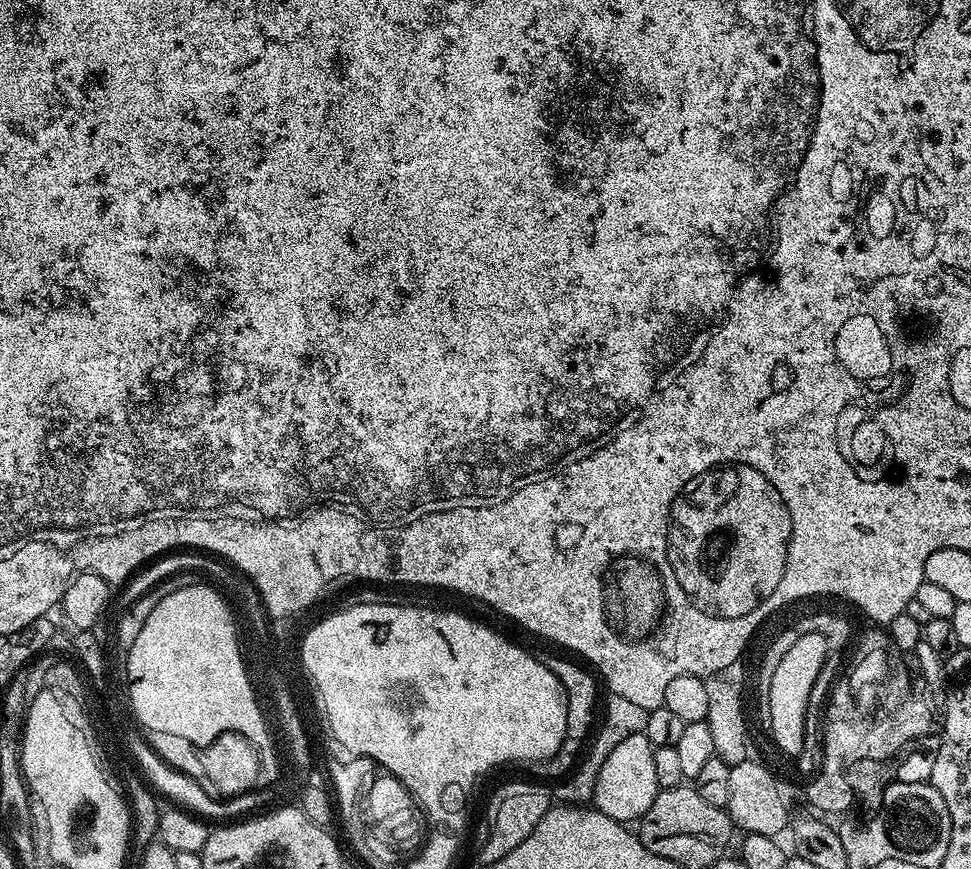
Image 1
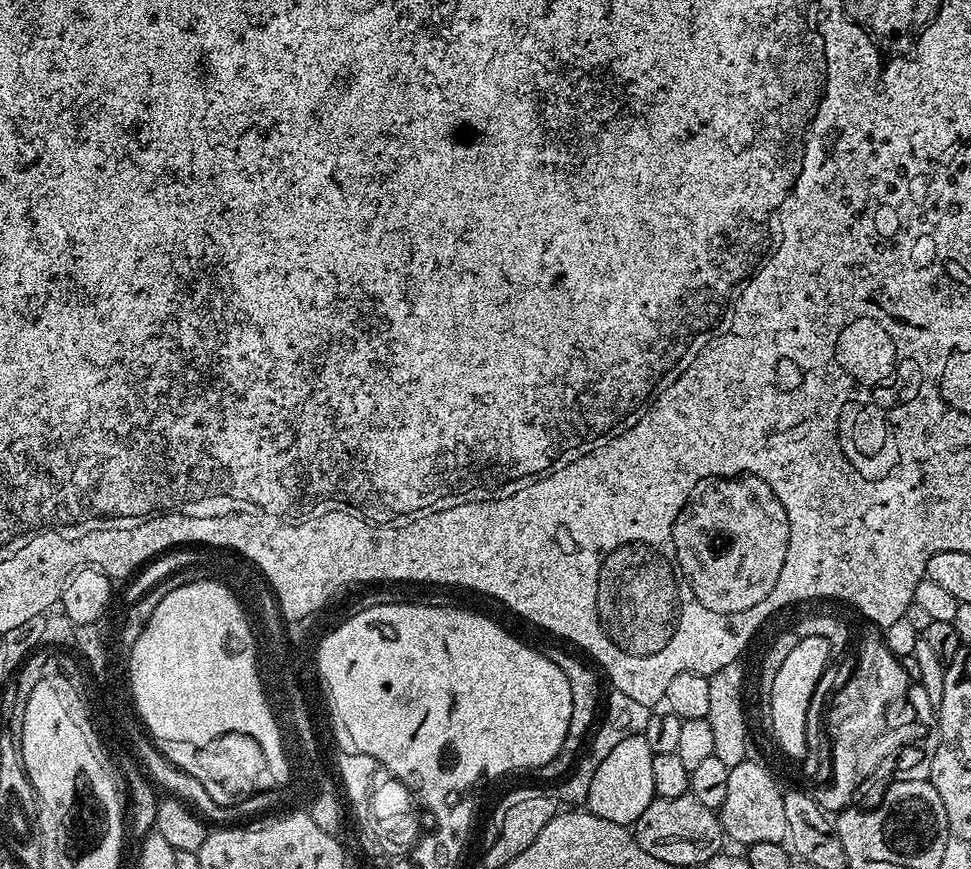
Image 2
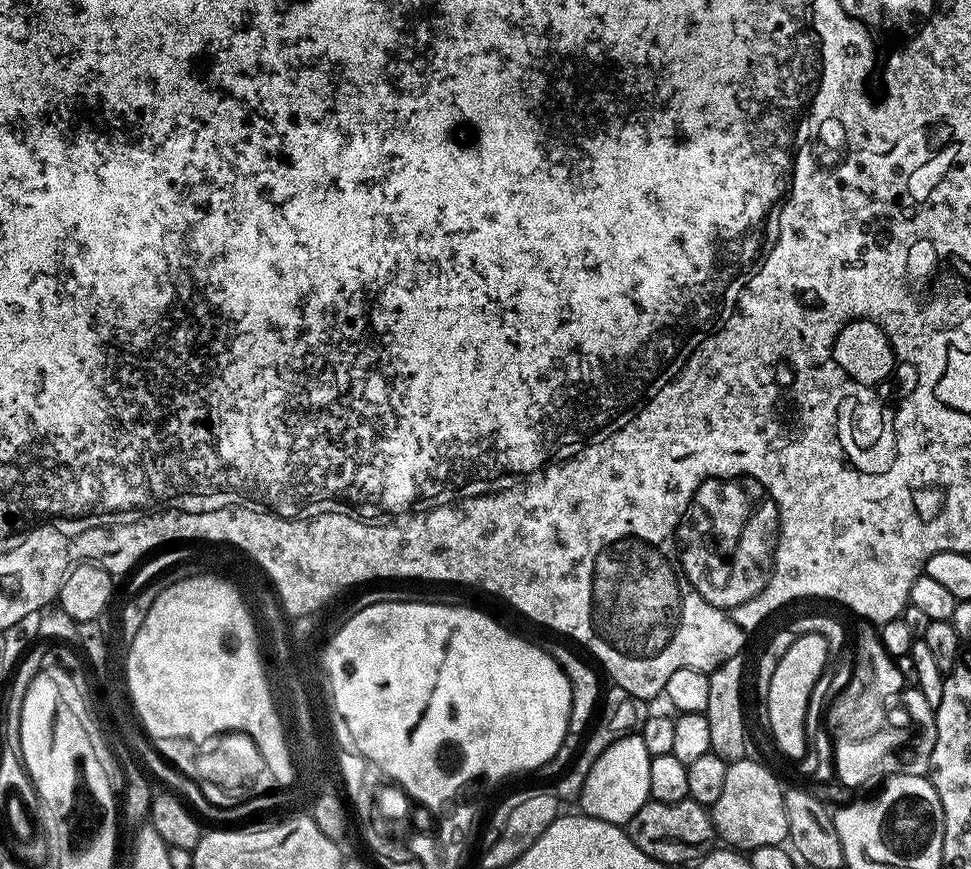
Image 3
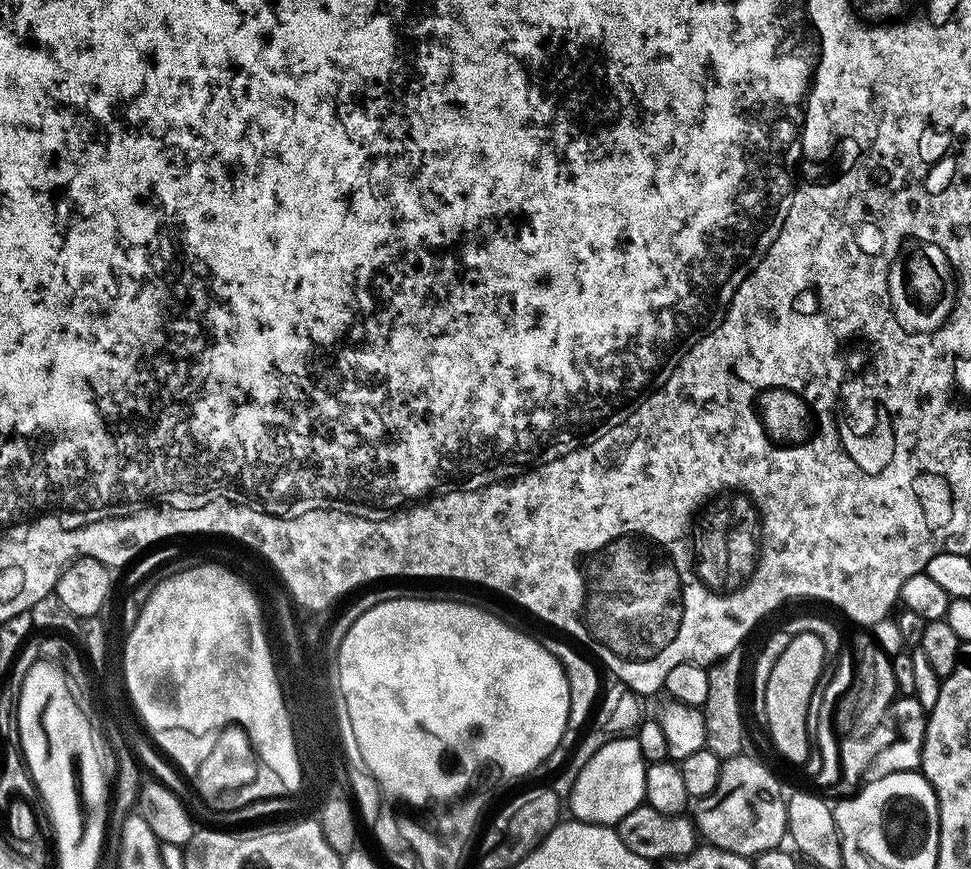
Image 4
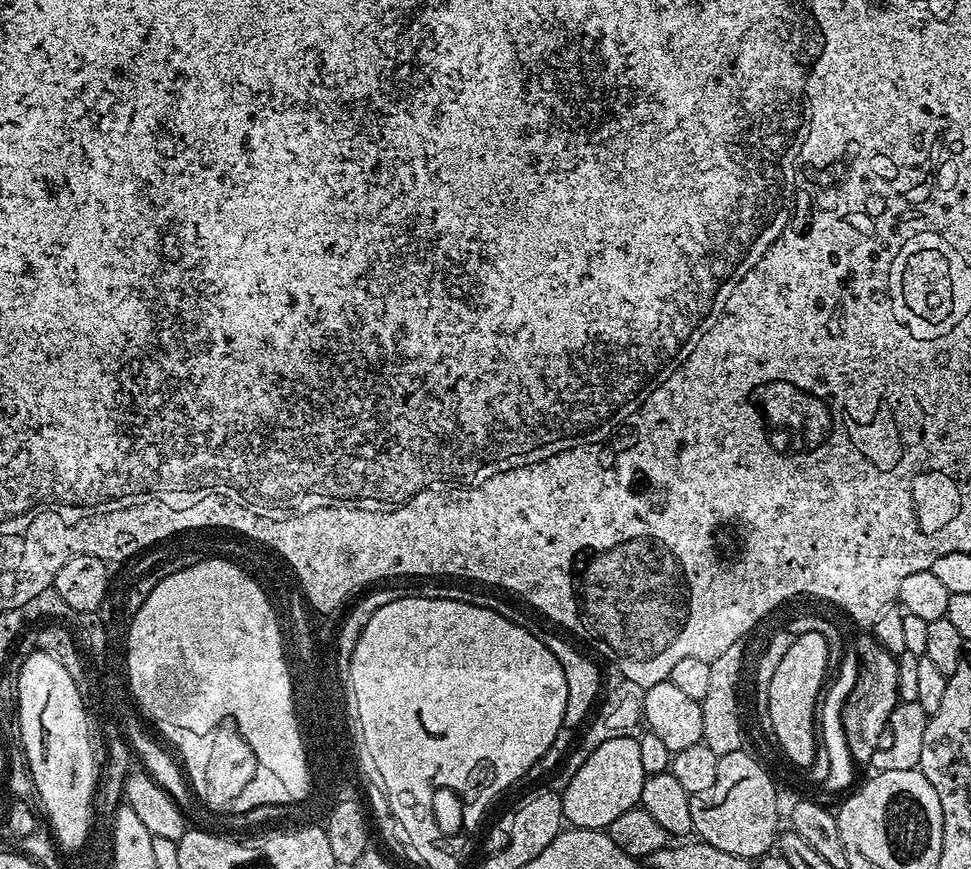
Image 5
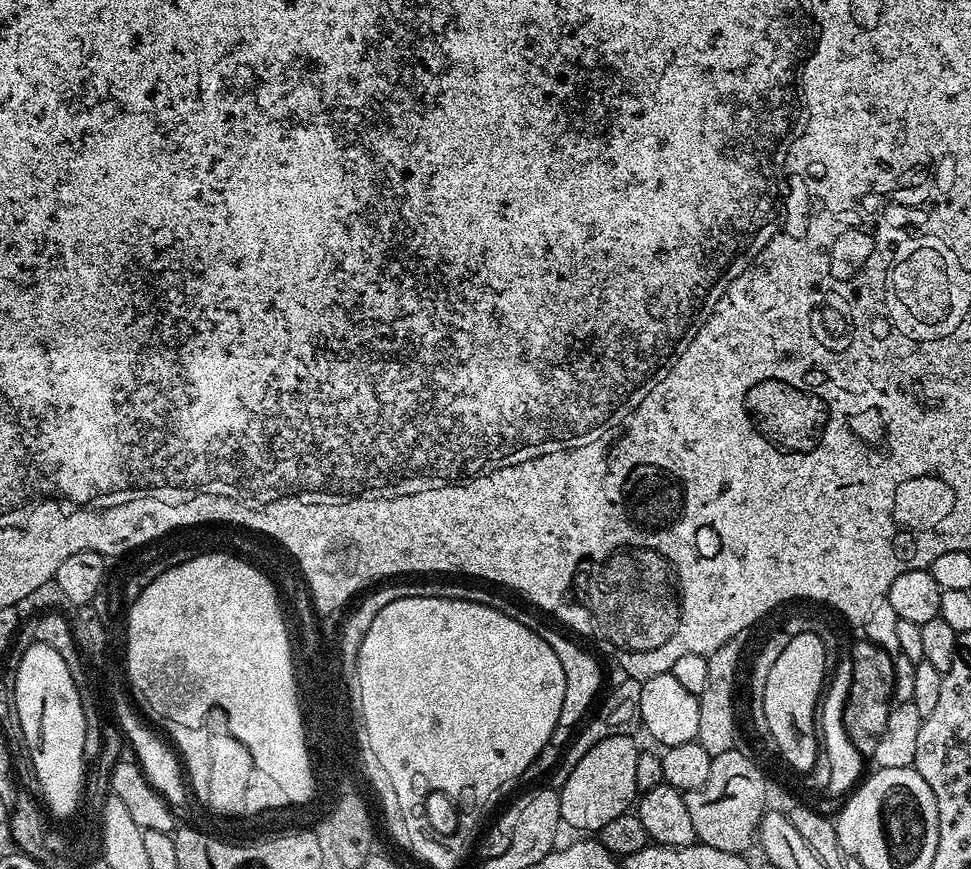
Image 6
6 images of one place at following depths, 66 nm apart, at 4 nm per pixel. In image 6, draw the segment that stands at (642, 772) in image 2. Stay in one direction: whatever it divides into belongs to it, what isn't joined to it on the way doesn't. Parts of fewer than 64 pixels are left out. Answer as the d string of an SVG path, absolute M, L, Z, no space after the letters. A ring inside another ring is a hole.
M611 736L602 742L598 742L588 752L583 752L570 767L570 778L560 787L560 818L565 825L577 828L580 834L599 833L606 822L621 816L629 811L637 799L638 791L635 786L635 760L638 746L632 736Z

